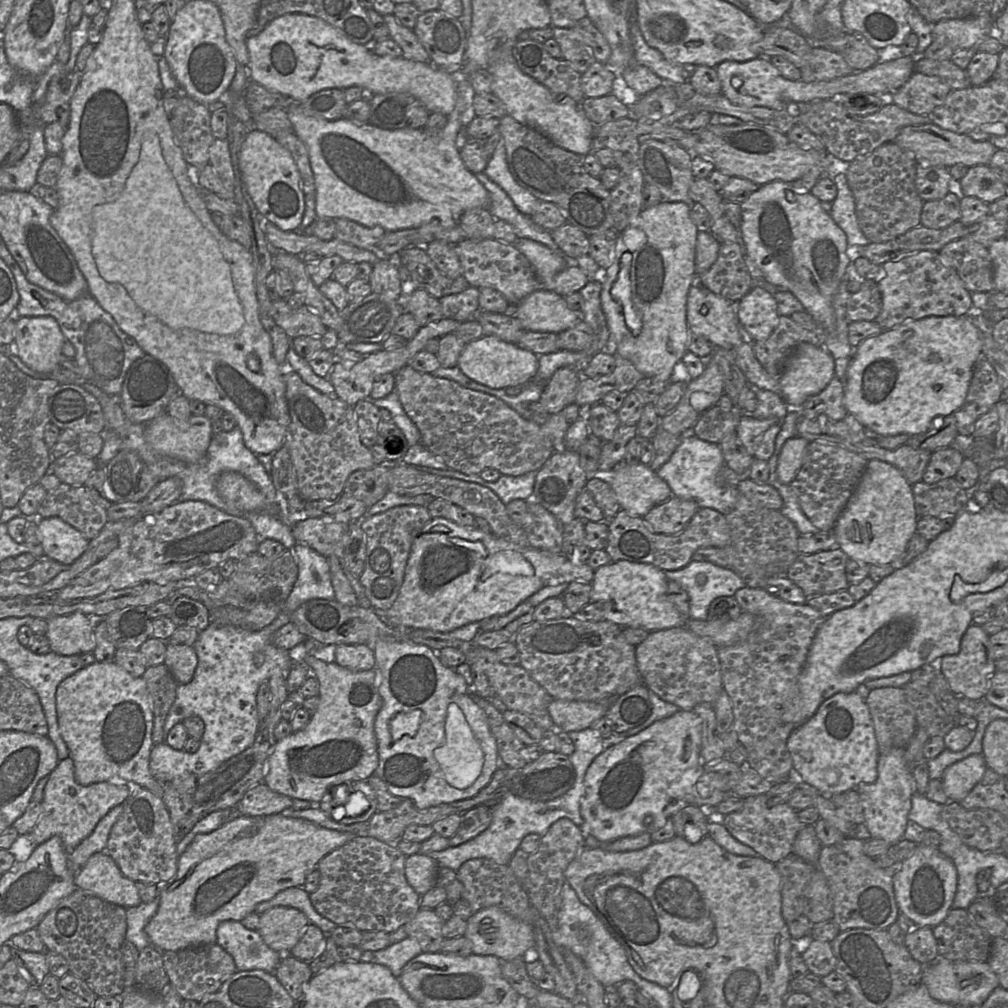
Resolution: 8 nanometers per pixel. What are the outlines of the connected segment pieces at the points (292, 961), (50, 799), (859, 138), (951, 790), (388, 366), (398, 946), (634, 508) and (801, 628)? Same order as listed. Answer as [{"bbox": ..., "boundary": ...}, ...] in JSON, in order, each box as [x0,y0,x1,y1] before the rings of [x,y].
[{"bbox":[274,954,314,1001],"boundary":[[[284,954],[274,973],[295,1001],[299,1000],[303,994],[303,983],[310,980],[314,975],[308,962],[299,960],[289,954]]]},{"bbox":[29,757,134,853],"boundary":[[[71,757],[59,761],[48,777],[41,802],[42,814],[35,828],[29,833],[30,841],[37,847],[51,837],[59,836],[68,853],[92,833],[98,822],[112,808],[123,804],[134,789],[127,784],[115,785],[110,782],[88,786],[78,784],[74,777],[74,763]]]},{"bbox":[800,99,931,162],"boundary":[[[830,99],[821,104],[823,109],[820,112],[800,115],[800,124],[807,127],[823,142],[828,153],[846,162],[870,154],[885,143],[893,142],[901,129],[906,126],[931,123],[928,115],[914,114],[894,103],[887,103],[877,112],[865,116],[852,114],[842,104]]]},{"bbox":[942,754,986,803],"boundary":[[[973,754],[952,764],[942,776],[945,794],[951,801],[960,803],[982,779],[986,770],[982,754]]]},{"bbox":[328,318,463,407],"boundary":[[[442,318],[439,321],[430,322],[421,326],[416,335],[402,348],[396,350],[382,349],[381,351],[365,356],[365,358],[359,362],[345,360],[336,361],[329,373],[328,380],[334,386],[337,398],[352,407],[355,406],[360,400],[369,397],[376,378],[387,373],[395,374],[401,368],[406,366],[419,351],[425,348],[428,340],[432,338],[439,339],[446,334],[453,333],[460,327],[461,323],[463,322],[458,322],[449,318]]]},{"bbox":[362,936,422,978],"boundary":[[[408,936],[384,949],[374,952],[363,952],[362,961],[386,966],[393,976],[399,978],[405,965],[422,952],[418,941]]]},{"bbox":[605,461,673,517],"boundary":[[[622,461],[605,476],[620,508],[632,516],[643,517],[654,506],[673,496],[666,481],[649,465]]]},{"bbox":[718,587,827,781],"boundary":[[[744,587],[738,589],[734,597],[742,609],[756,616],[758,626],[743,641],[730,646],[718,647],[723,689],[732,702],[734,730],[738,741],[747,751],[747,762],[761,777],[768,781],[789,776],[793,767],[787,749],[787,740],[795,729],[793,723],[784,721],[784,712],[798,694],[798,679],[805,665],[814,636],[827,618],[808,604],[795,604],[770,595],[764,588]]]}]

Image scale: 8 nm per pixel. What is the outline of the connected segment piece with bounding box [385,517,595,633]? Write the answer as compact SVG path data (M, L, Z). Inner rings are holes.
M442 517L431 518L413 541L399 595L386 610L385 623L447 633L472 622L506 615L544 586L571 581L591 584L594 573L588 564L572 564L563 553L520 547L476 527L460 526Z

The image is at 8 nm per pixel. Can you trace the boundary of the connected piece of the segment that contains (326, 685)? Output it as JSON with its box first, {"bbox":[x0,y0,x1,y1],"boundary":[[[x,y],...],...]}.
{"bbox":[263,655,382,803],"boundary":[[[309,655],[305,664],[319,681],[318,708],[304,729],[276,742],[263,783],[292,799],[320,803],[336,786],[375,775],[379,755],[374,726],[382,706],[379,670],[353,671],[314,655]]]}

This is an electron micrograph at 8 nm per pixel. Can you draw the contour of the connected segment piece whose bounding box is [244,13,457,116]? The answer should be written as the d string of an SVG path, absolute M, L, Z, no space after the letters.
M287 13L272 20L262 32L246 39L249 53L247 64L250 81L257 82L271 92L291 98L295 103L306 101L311 95L326 89L345 89L360 86L368 95L392 92L408 93L424 104L430 113L448 116L457 101L457 75L452 75L432 63L423 63L404 57L380 56L366 45L348 39L339 28L325 20L307 14Z

